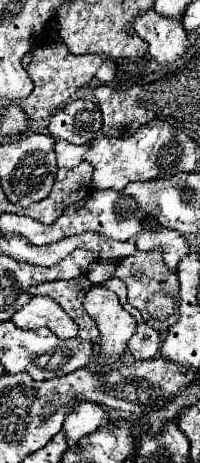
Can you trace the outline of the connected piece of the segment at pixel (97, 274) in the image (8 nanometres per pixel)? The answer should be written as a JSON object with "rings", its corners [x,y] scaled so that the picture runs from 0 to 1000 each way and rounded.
{"rings":[[[475,562],[475,566],[445,575],[445,583],[435,583],[435,600],[445,600],[465,613],[505,613],[505,609],[565,600],[565,583],[575,583],[585,570],[595,570],[585,562],[575,562],[575,566],[495,566],[495,562]]]}

